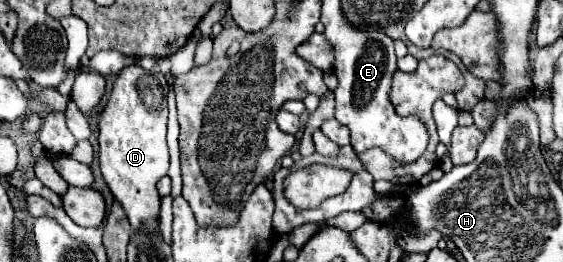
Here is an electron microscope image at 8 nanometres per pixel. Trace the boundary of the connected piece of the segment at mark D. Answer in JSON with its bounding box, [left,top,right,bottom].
[100,65,168,233]

